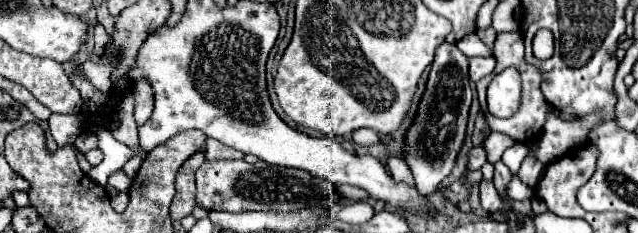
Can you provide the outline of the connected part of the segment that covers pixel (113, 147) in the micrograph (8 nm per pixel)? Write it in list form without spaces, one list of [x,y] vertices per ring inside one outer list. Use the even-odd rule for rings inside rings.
[[[109,129],[99,131],[97,137],[99,137],[99,149],[103,151],[105,157],[103,157],[103,161],[101,161],[97,167],[91,169],[89,177],[91,177],[95,183],[99,183],[101,187],[105,187],[105,185],[107,185],[107,177],[109,177],[113,171],[121,169],[121,167],[131,159],[133,151],[131,151],[129,147],[125,147],[123,143],[119,143],[119,141],[111,135]]]

